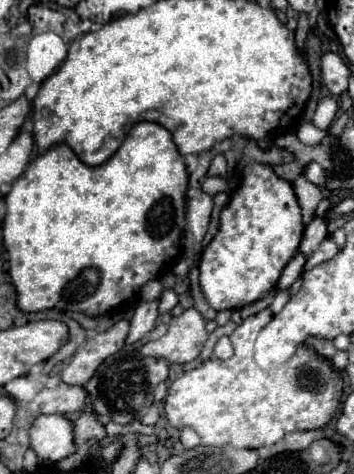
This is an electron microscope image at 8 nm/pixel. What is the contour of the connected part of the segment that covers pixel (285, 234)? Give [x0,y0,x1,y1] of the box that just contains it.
[199,164,303,310]

